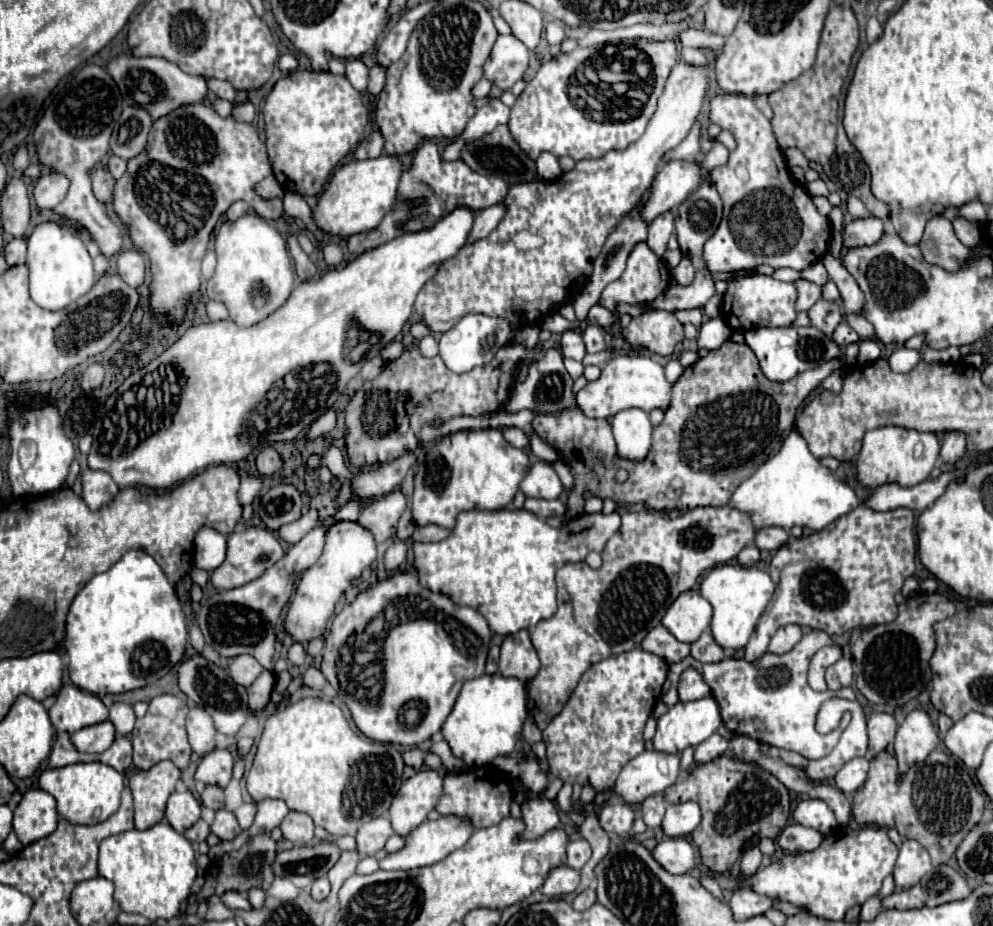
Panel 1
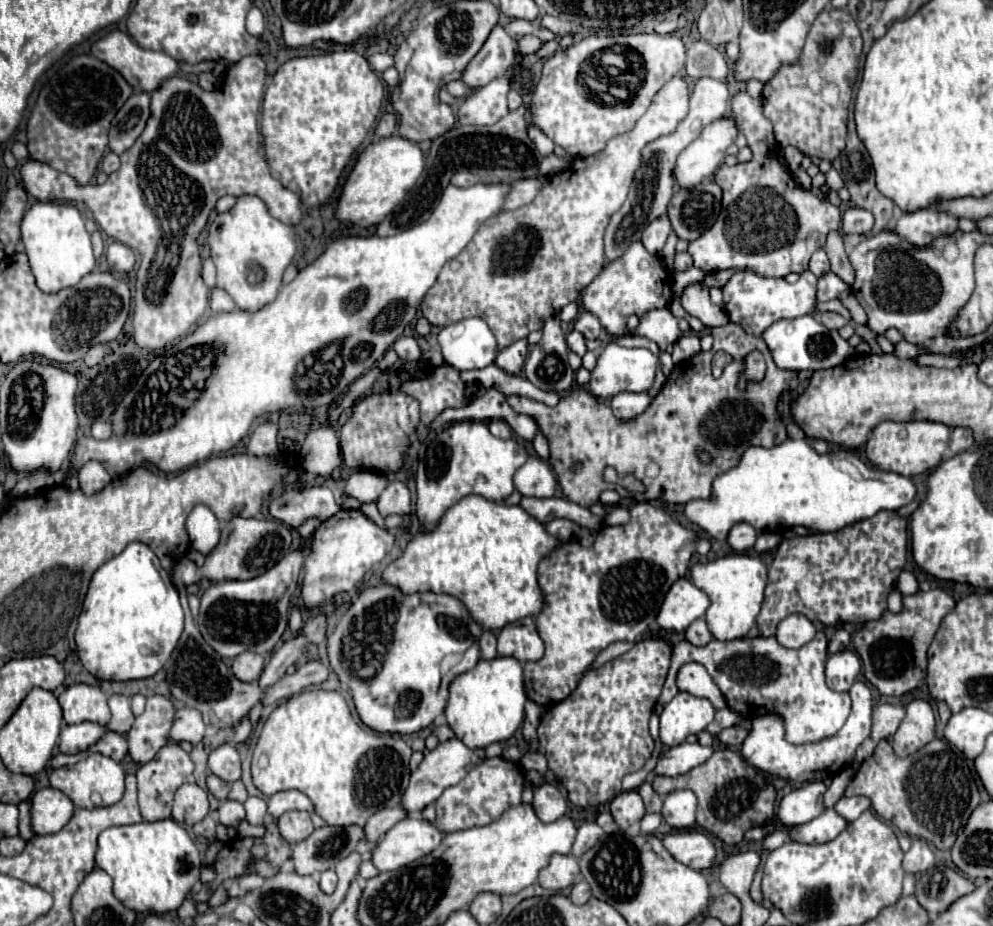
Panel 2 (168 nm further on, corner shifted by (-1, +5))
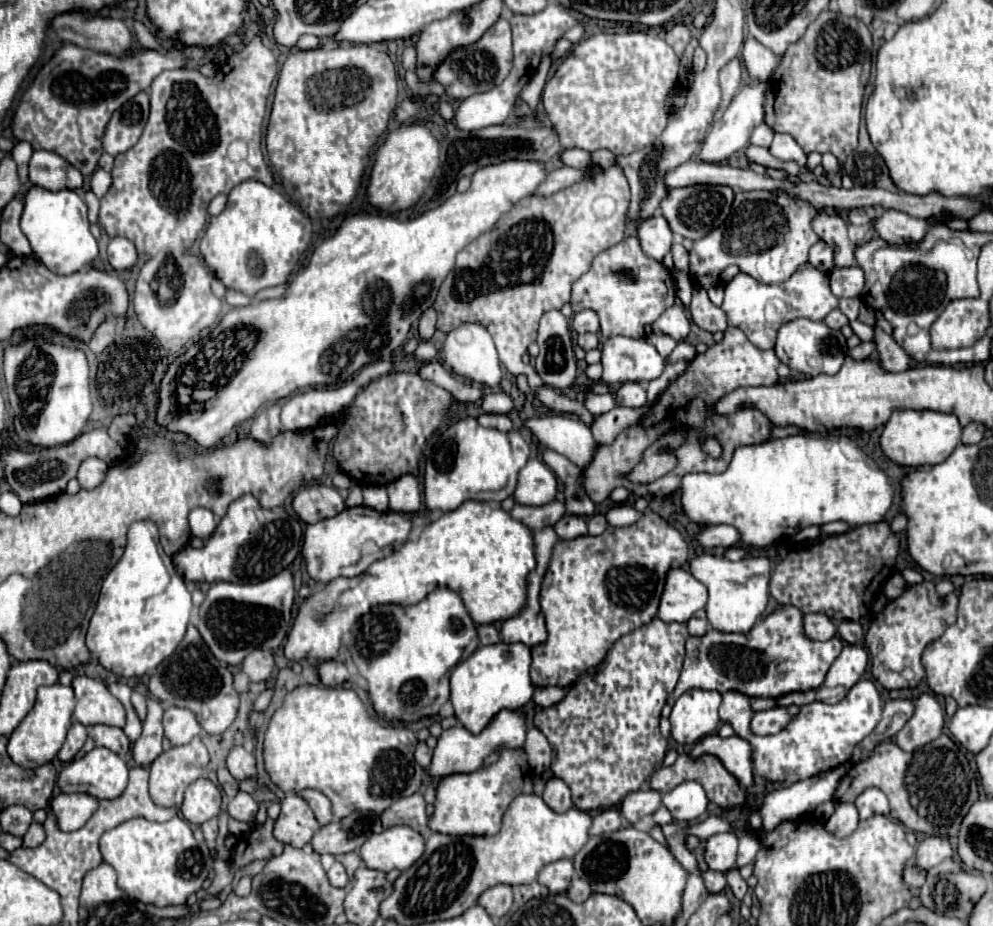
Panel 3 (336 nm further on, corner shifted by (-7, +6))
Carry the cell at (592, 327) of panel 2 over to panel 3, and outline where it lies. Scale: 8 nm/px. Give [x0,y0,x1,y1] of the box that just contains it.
[572,310,598,334]

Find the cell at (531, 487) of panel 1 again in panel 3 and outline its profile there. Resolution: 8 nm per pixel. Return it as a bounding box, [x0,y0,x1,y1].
[514,458,556,506]

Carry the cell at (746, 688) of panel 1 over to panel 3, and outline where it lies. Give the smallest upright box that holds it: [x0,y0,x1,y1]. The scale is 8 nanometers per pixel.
[668,606,842,704]

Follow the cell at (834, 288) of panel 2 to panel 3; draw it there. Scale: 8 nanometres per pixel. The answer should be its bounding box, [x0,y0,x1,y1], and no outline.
[830,266,864,298]

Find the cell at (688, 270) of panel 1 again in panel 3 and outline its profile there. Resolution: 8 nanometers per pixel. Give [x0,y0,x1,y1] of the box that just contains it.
[670,244,688,272]

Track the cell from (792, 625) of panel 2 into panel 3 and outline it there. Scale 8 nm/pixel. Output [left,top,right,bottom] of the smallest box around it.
[804,614,836,640]

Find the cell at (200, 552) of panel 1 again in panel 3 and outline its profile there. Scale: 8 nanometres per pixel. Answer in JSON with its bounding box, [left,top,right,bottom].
[190,508,216,540]

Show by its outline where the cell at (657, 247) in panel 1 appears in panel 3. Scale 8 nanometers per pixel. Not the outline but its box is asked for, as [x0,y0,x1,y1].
[636,214,672,262]

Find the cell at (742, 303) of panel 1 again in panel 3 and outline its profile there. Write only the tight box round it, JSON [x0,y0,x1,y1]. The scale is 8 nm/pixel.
[722,262,838,348]

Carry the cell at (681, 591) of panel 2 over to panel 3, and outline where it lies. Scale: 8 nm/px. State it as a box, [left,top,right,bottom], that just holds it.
[658,568,708,622]

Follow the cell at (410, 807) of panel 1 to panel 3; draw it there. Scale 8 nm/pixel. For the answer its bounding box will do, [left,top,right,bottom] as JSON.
[430,710,526,778]

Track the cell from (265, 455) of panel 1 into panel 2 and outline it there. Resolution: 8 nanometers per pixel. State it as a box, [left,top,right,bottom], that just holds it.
[248,423,278,457]

